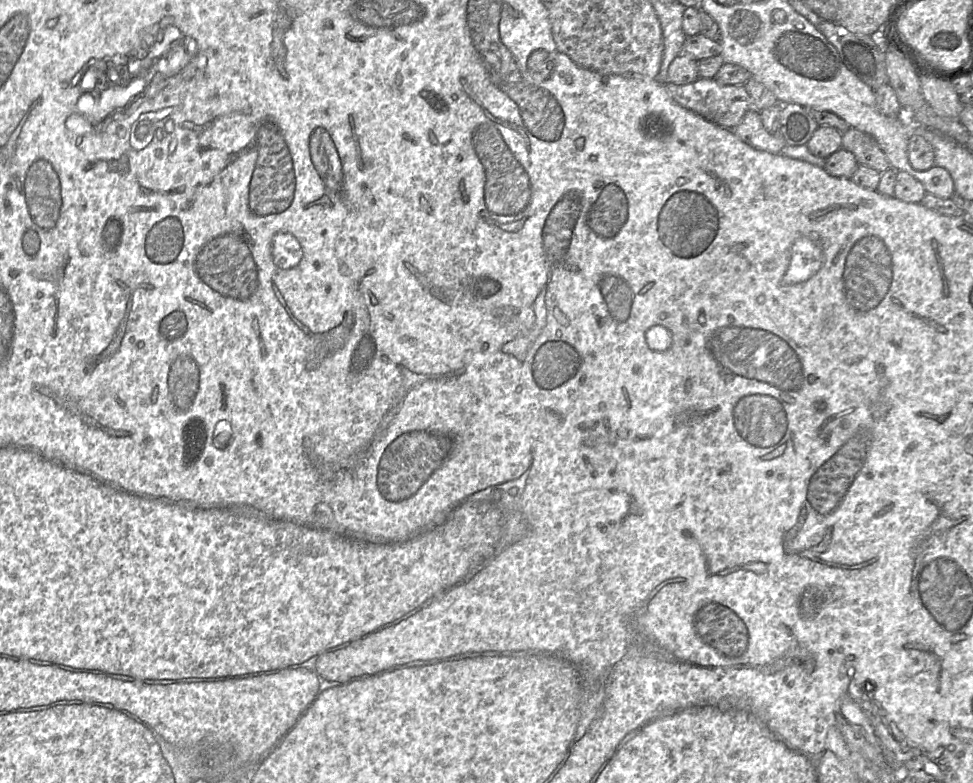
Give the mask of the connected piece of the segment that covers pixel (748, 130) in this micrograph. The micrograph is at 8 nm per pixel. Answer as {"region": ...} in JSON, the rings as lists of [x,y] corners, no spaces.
{"region":[[[756,109],[747,111],[736,127],[728,129],[752,147],[770,153],[780,153],[787,145],[780,133],[770,133],[765,129],[760,111]]]}

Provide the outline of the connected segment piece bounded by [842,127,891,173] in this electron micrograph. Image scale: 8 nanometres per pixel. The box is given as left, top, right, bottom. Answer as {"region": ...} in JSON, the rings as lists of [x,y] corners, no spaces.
{"region":[[[850,127],[843,133],[842,147],[852,152],[859,164],[872,167],[881,173],[891,166],[876,140],[856,128]]]}

